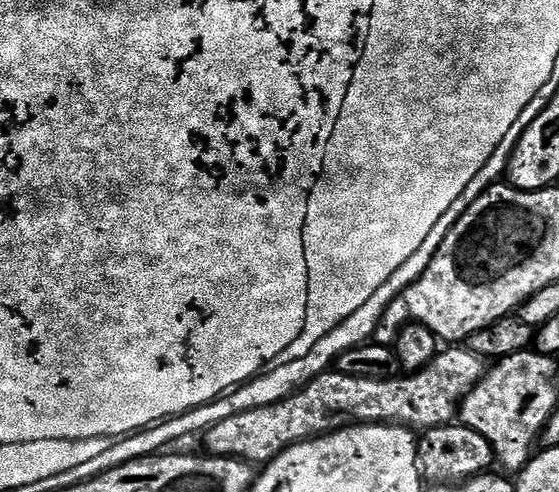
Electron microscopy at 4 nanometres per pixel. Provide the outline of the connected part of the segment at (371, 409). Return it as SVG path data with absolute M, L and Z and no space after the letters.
M468 346L446 348L449 348L446 352L445 349L438 351L437 357L423 370L393 376L389 380L351 378L336 370L326 370L294 392L292 396L286 396L284 400L277 400L274 404L240 412L214 424L207 432L208 455L233 456L237 460L246 461L254 466L264 466L292 444L302 444L305 440L312 440L314 436L324 436L355 424L400 424L401 427L410 430L424 430L454 423L458 419L461 404L467 398L467 394L484 378L487 364Z

